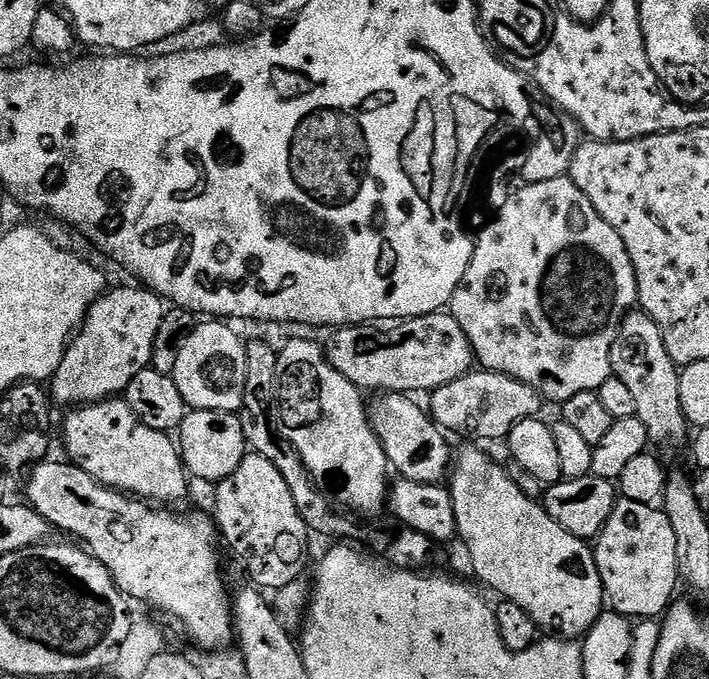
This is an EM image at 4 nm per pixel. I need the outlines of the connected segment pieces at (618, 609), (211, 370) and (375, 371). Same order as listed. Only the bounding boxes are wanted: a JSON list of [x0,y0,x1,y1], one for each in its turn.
[[594,499,678,621],[171,322,246,413],[326,311,474,394]]

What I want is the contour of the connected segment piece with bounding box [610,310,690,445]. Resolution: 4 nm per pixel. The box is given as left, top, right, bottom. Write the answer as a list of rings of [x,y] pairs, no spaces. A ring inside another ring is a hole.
[[[643,310],[629,311],[620,324],[610,350],[612,375],[622,378],[634,398],[636,416],[646,426],[653,445],[672,444],[690,432],[690,425],[682,414],[680,401],[681,369],[672,361],[662,338],[662,330]]]

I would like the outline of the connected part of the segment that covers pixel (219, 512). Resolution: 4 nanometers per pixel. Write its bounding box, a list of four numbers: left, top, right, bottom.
[211,458,310,590]

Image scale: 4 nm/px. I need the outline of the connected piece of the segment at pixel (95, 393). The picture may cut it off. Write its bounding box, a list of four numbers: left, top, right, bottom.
[50,287,166,406]

